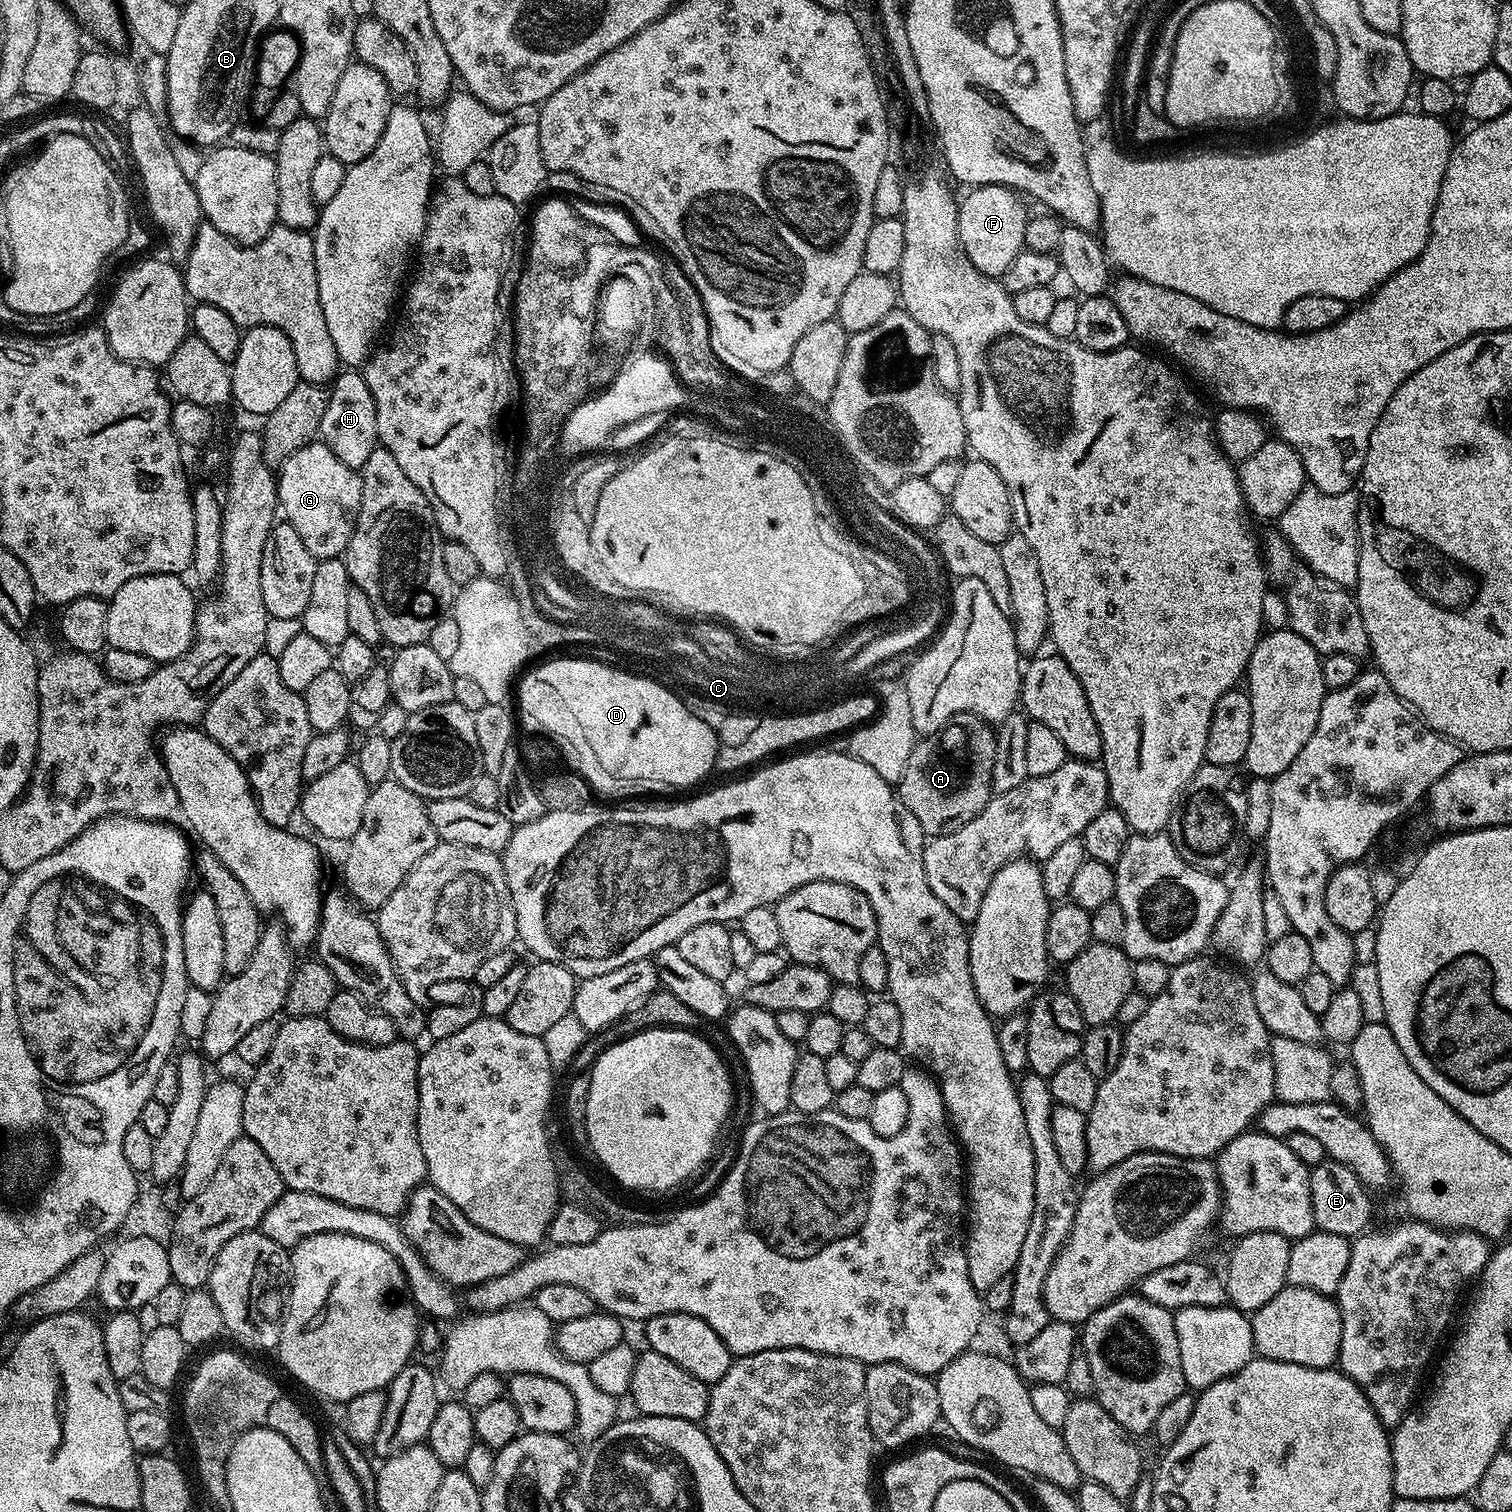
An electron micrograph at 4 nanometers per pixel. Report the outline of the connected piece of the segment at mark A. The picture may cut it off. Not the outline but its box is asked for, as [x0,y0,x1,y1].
[898,712,996,836]

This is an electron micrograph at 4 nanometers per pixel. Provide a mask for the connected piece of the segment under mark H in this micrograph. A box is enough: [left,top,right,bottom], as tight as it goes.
[319,370,378,470]

